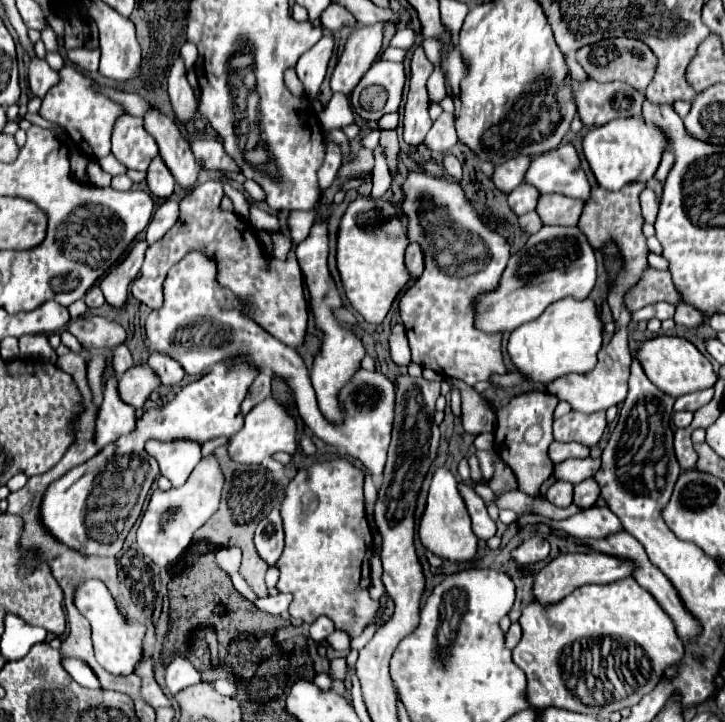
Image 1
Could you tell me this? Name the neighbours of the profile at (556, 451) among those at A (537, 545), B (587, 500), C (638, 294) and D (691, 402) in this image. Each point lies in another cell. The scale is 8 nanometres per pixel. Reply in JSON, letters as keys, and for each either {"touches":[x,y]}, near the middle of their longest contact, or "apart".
{"A":"apart","B":"apart","C":"apart","D":"apart"}

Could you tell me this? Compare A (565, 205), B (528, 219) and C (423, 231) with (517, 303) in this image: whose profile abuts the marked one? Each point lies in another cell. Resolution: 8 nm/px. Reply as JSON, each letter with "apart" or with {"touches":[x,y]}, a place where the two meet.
{"A":{"touches":[560,225]},"B":{"touches":[536,231]},"C":{"touches":[484,291]}}

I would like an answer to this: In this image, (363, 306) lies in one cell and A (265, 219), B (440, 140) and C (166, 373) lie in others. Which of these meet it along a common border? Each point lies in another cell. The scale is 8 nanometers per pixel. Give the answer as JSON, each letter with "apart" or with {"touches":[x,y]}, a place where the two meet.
{"A":"apart","B":"apart","C":"apart"}

